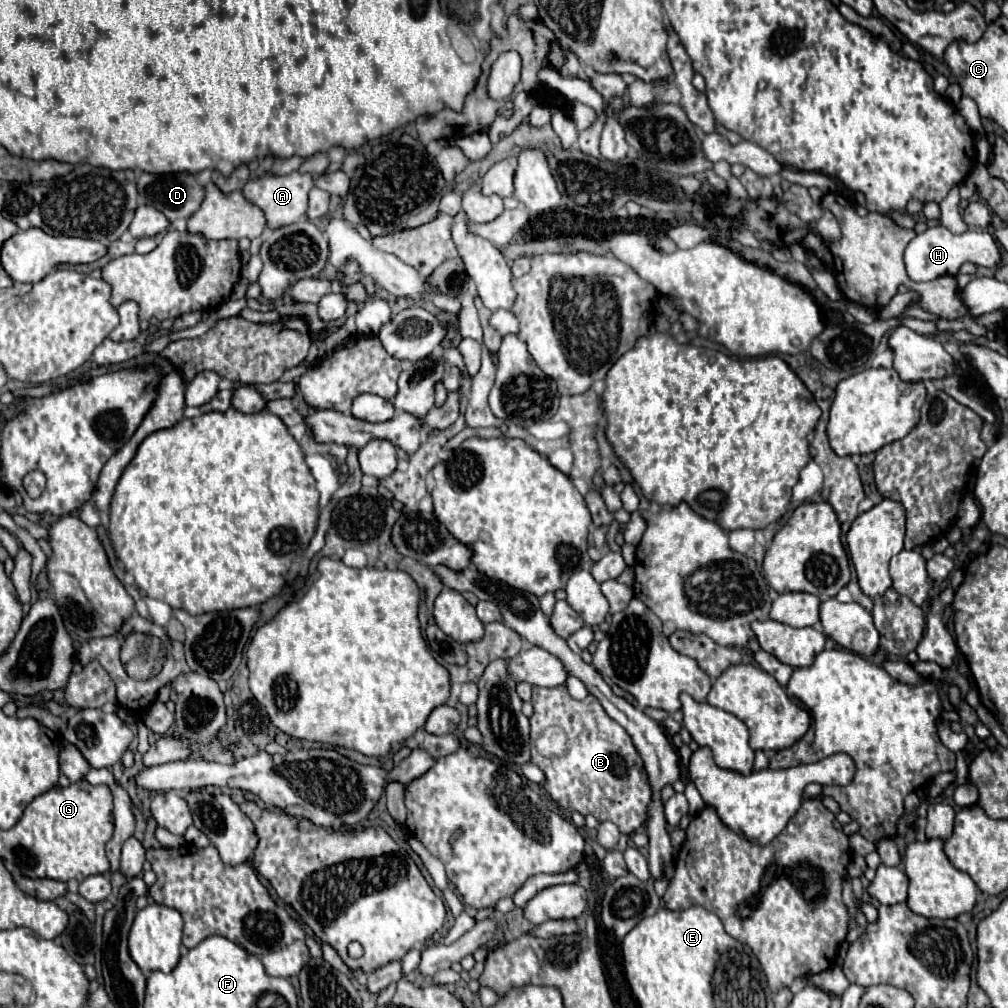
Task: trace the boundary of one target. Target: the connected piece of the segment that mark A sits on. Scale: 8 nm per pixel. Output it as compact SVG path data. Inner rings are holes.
M264 172L262 176L248 180L244 186L244 196L250 202L256 202L268 220L268 228L276 228L276 226L284 226L284 224L292 224L298 222L308 208L308 192L314 186L312 174L300 174L300 172L290 172L284 176L272 174L272 172Z

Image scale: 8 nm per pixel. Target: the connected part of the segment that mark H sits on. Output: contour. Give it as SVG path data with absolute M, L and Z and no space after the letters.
M932 226L932 228L926 228L922 234L916 234L910 240L910 244L904 250L904 262L906 262L908 276L914 282L926 282L938 276L956 276L964 262L972 262L976 266L986 266L986 268L996 268L1002 262L1002 258L1000 258L1000 248L990 232L968 230L964 234L952 234L944 226Z

